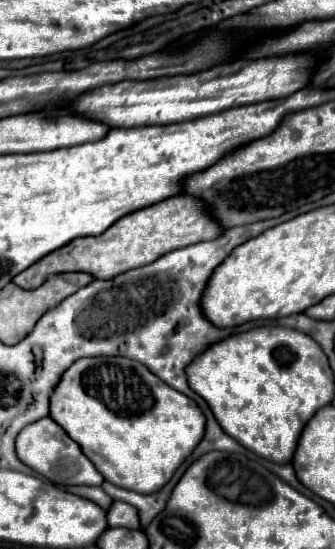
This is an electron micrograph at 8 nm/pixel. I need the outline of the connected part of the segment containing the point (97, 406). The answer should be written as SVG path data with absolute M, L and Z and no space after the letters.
M94 356L76 360L62 374L56 390L52 390L50 418L66 430L66 434L82 448L82 452L108 482L140 494L152 494L172 478L176 468L202 440L206 424L206 418L194 400L172 390L144 364L122 356Z

